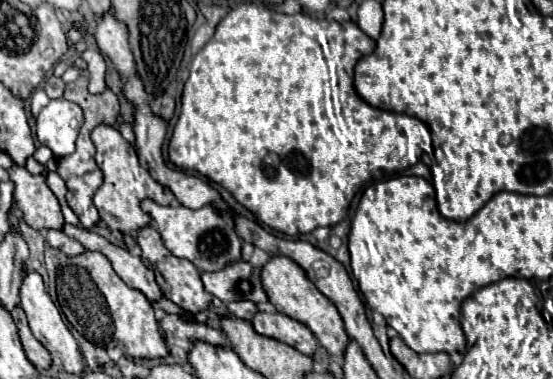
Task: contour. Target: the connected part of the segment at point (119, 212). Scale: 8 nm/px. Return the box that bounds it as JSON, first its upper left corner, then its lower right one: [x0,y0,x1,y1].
[91,125,175,235]

